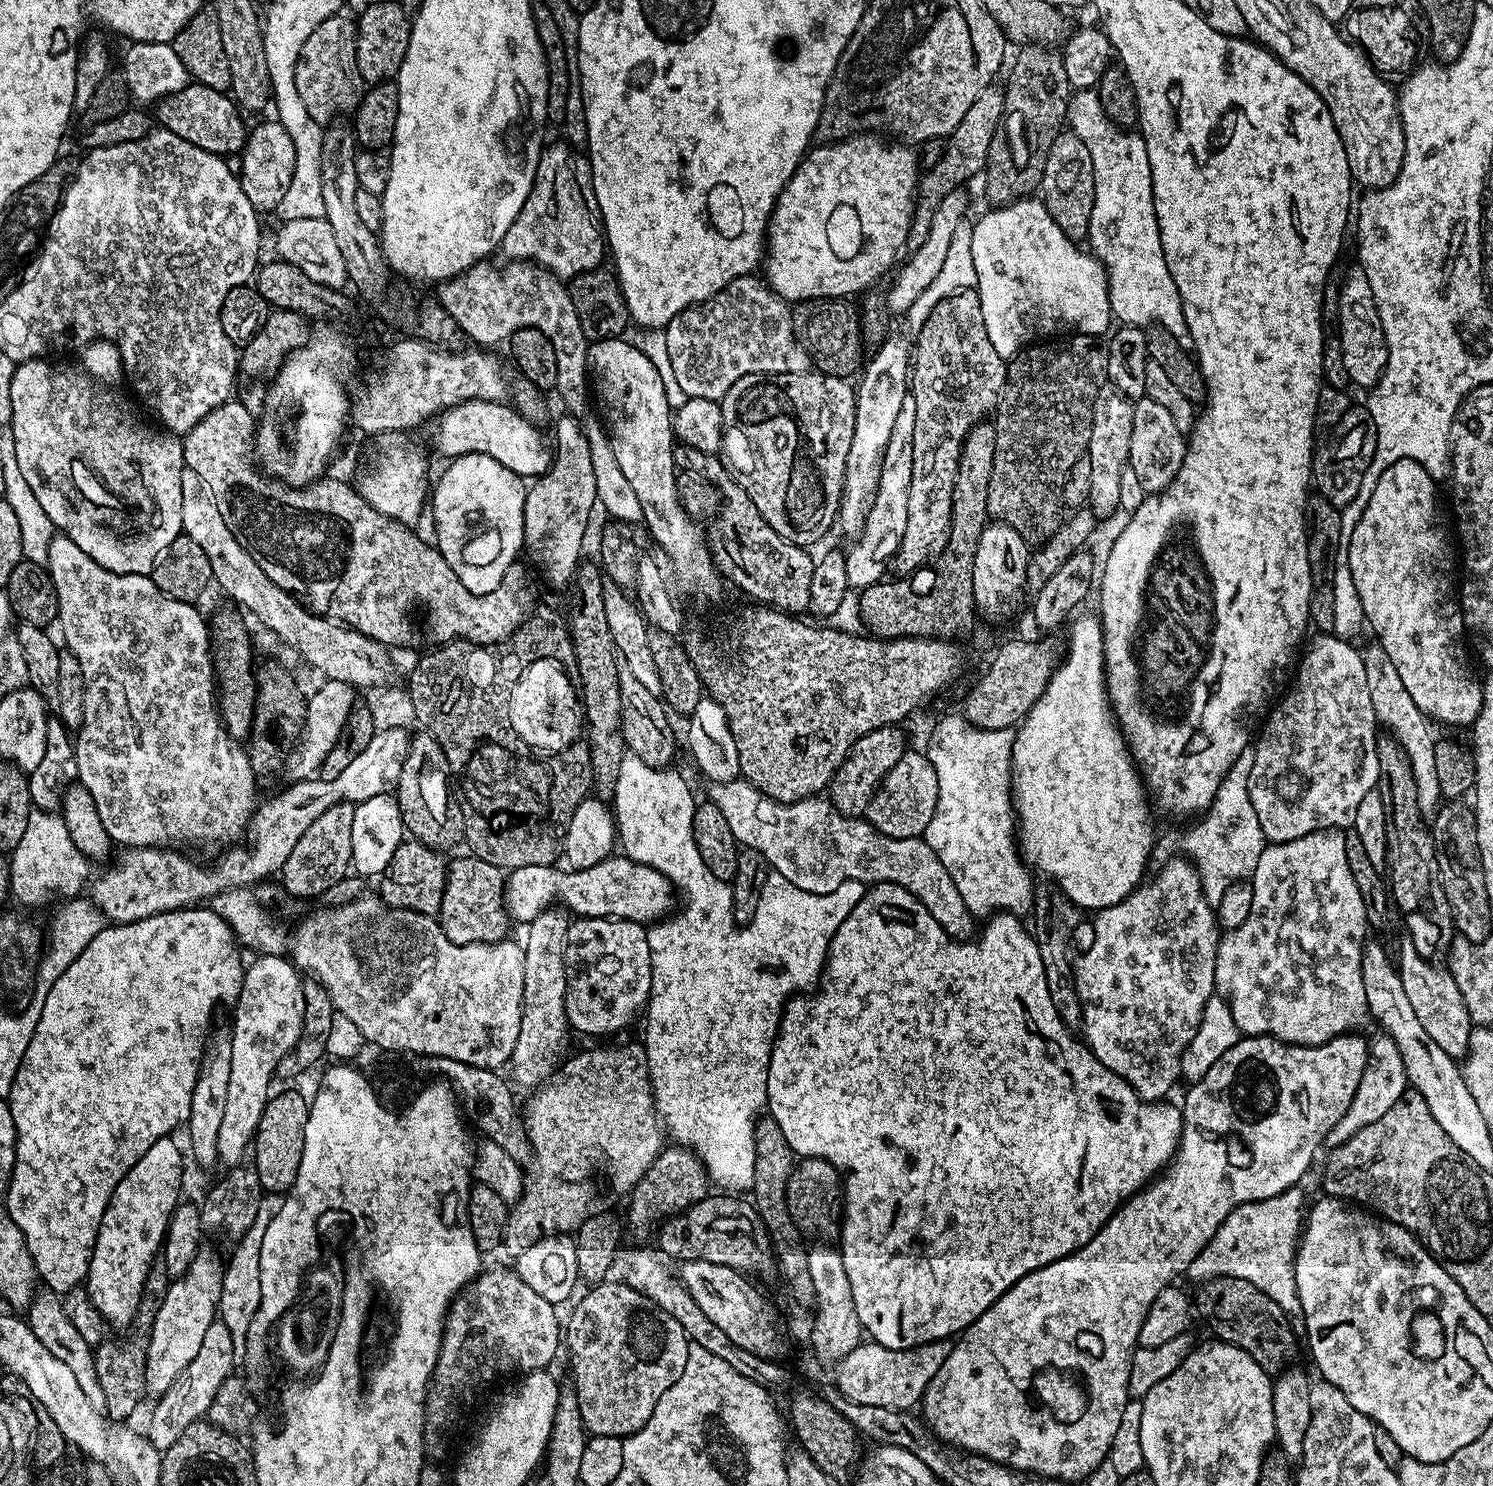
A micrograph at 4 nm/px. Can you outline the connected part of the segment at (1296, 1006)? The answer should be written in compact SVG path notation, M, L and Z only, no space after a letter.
M1327 828L1325 832L1311 832L1281 844L1269 843L1262 850L1250 883L1254 890L1254 906L1250 906L1246 922L1237 928L1227 929L1216 946L1216 992L1226 997L1238 1032L1244 1036L1273 1036L1284 1044L1302 1044L1312 1048L1315 1044L1330 1042L1336 1036L1355 1033L1364 1023L1369 1023L1366 985L1362 982L1362 945L1366 940L1364 931L1369 931L1370 925L1366 918L1366 906L1362 906L1362 894L1358 894L1358 886L1354 886L1354 874L1350 874L1350 862L1346 862L1344 832L1339 828Z

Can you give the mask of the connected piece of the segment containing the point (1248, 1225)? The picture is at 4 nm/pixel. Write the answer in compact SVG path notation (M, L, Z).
M1303 1187L1288 1188L1274 1198L1243 1204L1233 1210L1218 1226L1214 1238L1194 1262L1190 1262L1187 1279L1208 1282L1213 1278L1229 1276L1242 1278L1250 1286L1258 1286L1266 1298L1274 1298L1292 1322L1292 1331L1303 1334L1306 1330L1302 1302L1296 1285L1296 1249L1306 1220Z

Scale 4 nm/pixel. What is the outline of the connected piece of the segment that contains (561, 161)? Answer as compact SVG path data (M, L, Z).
M545 143L544 150L540 153L540 161L536 167L536 177L532 183L530 194L526 198L518 218L510 226L508 233L504 235L504 241L500 243L499 251L505 252L508 258L531 258L556 276L571 278L601 267L605 263L606 240L602 235L601 225L594 219L594 212L586 199L585 189L583 192L579 182L576 181L576 172L572 169L573 149L567 143L559 143Z

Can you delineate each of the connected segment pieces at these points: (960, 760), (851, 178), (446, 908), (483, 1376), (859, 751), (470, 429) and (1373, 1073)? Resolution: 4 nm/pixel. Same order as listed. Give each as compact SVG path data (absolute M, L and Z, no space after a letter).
M956 714L944 716L937 722L932 732L932 741L926 747L934 774L938 774L938 806L922 839L930 846L930 850L934 850L934 854L938 854L942 866L946 866L946 874L954 878L954 886L958 886L962 902L968 904L968 909L976 918L988 918L997 912L1011 912L1013 916L1024 918L1032 911L1033 873L1026 867L1014 835L1012 738L1013 733L1009 729L973 728L963 715Z
M861 134L852 136L849 140L840 140L836 144L816 146L820 148L813 147L800 161L800 164L794 170L794 174L786 182L782 194L776 199L776 208L772 212L772 219L768 222L766 233L766 268L768 264L766 284L784 301L799 302L802 300L823 300L825 298L852 298L855 292L870 287L895 262L900 247L905 247L908 244L908 234L912 231L914 193L918 188L918 156L915 151L911 152L908 149L911 147L907 143L883 144L879 140L880 138L876 134Z
M473 854L448 864L448 882L438 909L440 928L455 944L493 944L509 935L510 917L504 905L506 872Z
M511 1267L492 1268L467 1285L452 1301L444 1317L444 1334L440 1338L440 1353L436 1369L428 1381L428 1397L424 1400L424 1451L429 1457L440 1456L452 1427L464 1416L464 1411L503 1376L538 1372L549 1367L548 1363L562 1348L562 1320L556 1317L557 1305L546 1302L542 1294L534 1294L530 1286Z
M889 726L870 730L870 734L858 738L858 742L852 744L848 757L844 759L838 771L832 775L832 783L826 789L827 799L832 801L835 811L849 818L860 818L867 813L872 795L906 750L902 729L903 727L900 726Z
M467 400L454 408L448 408L438 417L440 433L436 444L447 458L466 454L486 454L494 462L502 462L506 470L518 474L521 478L537 478L548 471L553 461L553 453L544 445L535 423L527 420L521 412L508 402L496 400Z
M1387 1034L1371 1037L1368 1040L1368 1057L1366 1058L1366 1070L1362 1070L1362 1079L1358 1082L1358 1090L1354 1090L1354 1098L1350 1102L1350 1110L1338 1118L1338 1122L1329 1130L1326 1137L1326 1144L1329 1149L1335 1150L1340 1145L1346 1143L1358 1130L1370 1126L1370 1122L1378 1122L1382 1114L1390 1111L1390 1106L1402 1098L1402 1094L1409 1091L1408 1075L1406 1066L1402 1062L1402 1054L1398 1051L1398 1046L1394 1038Z

